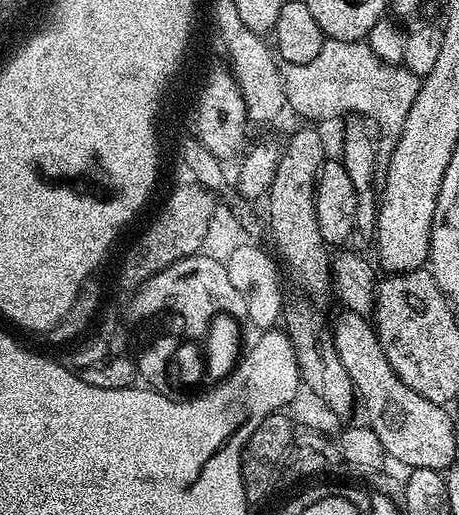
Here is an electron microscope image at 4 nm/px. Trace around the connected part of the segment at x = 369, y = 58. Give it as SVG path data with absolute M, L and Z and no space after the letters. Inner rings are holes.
M326 38L321 47L321 52L317 53L315 57L313 57L312 61L307 61L305 64L294 64L293 61L286 61L285 58L277 57L277 69L281 75L282 85L285 88L286 93L286 101L287 107L290 110L294 110L297 114L307 118L304 120L307 121L315 121L311 119L331 119L333 117L337 117L343 113L361 113L371 120L375 121L378 129L379 135L382 141L386 144L388 148L393 148L396 145L396 142L400 139L401 129L404 127L405 117L408 116L409 108L413 101L417 97L417 93L419 92L419 77L418 74L415 75L413 72L403 69L404 67L400 67L398 64L390 65L382 61L381 58L374 55L374 51L369 47L368 42L364 40L359 40L357 42L345 42L345 41L337 41L336 39L328 39Z

